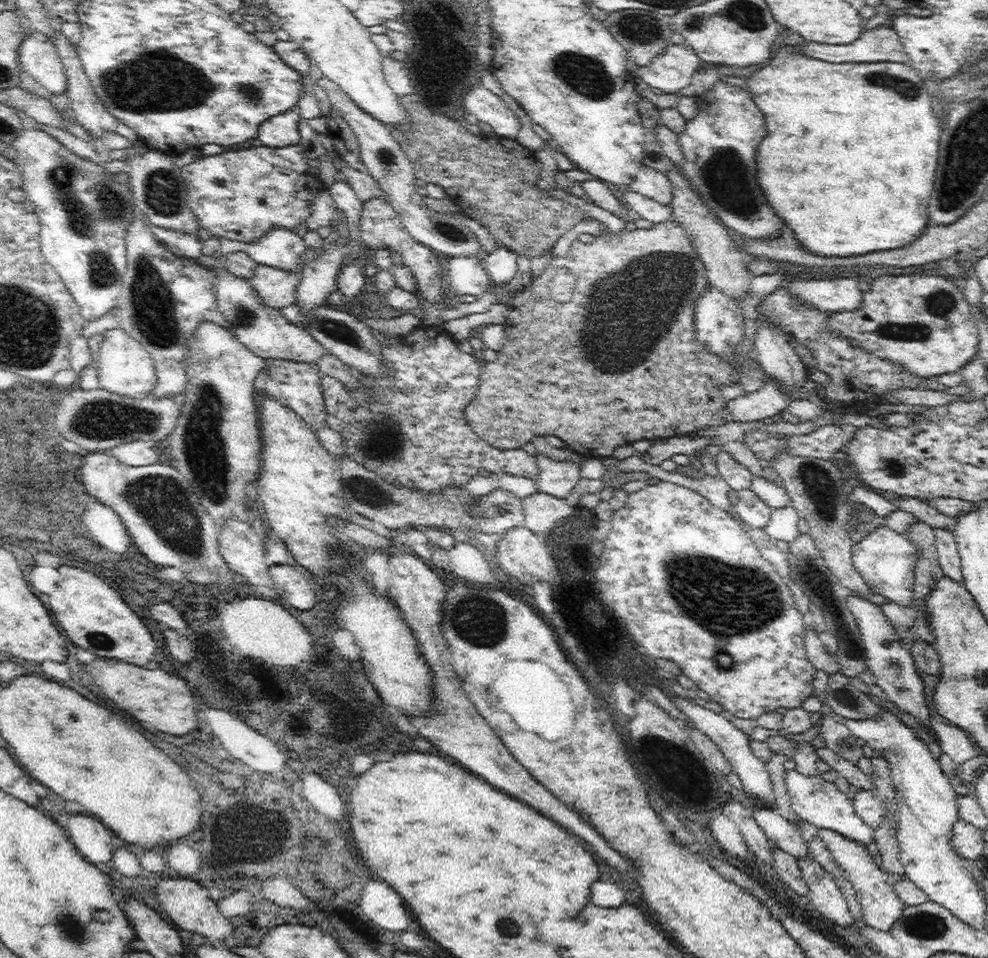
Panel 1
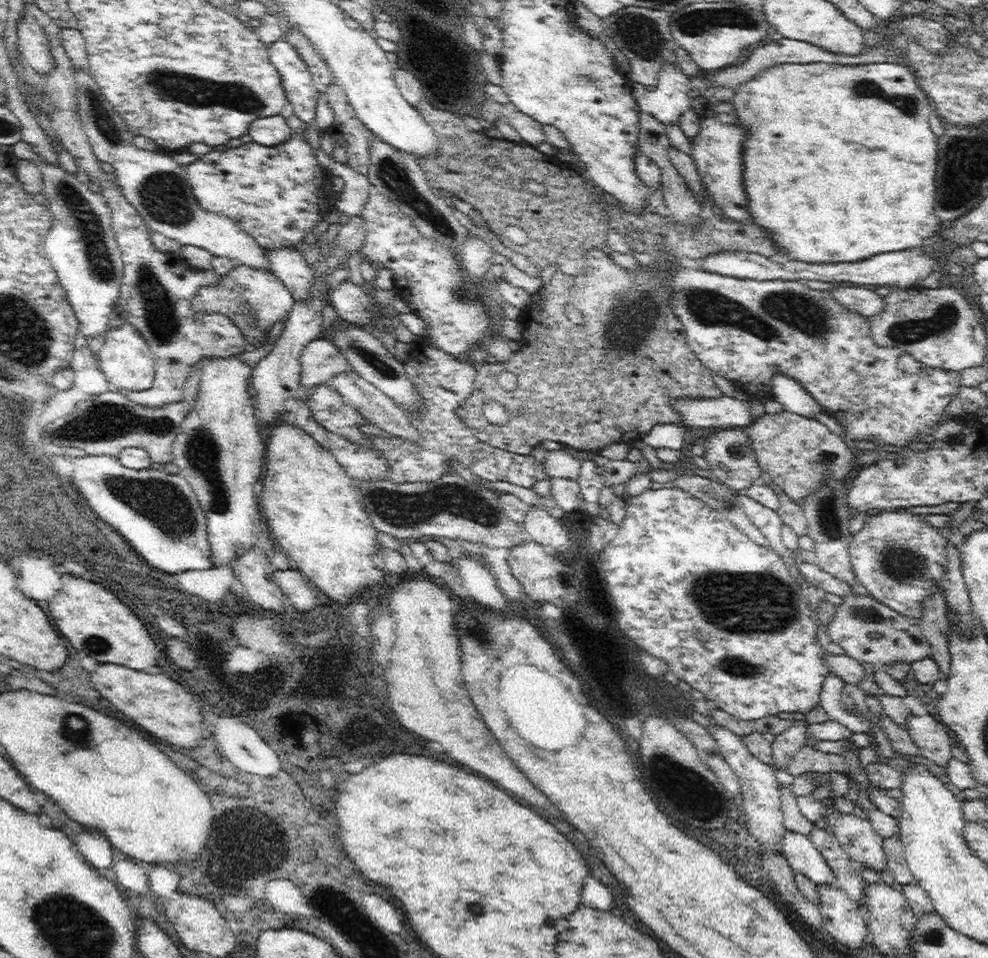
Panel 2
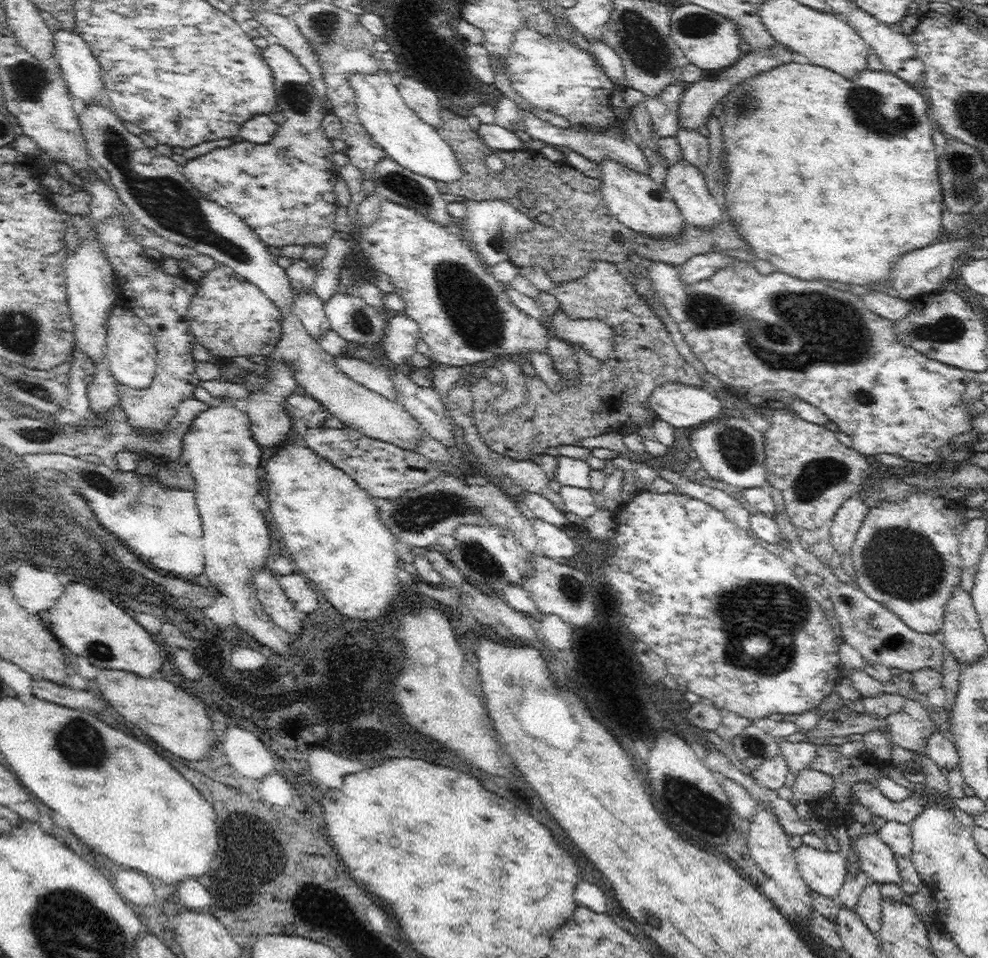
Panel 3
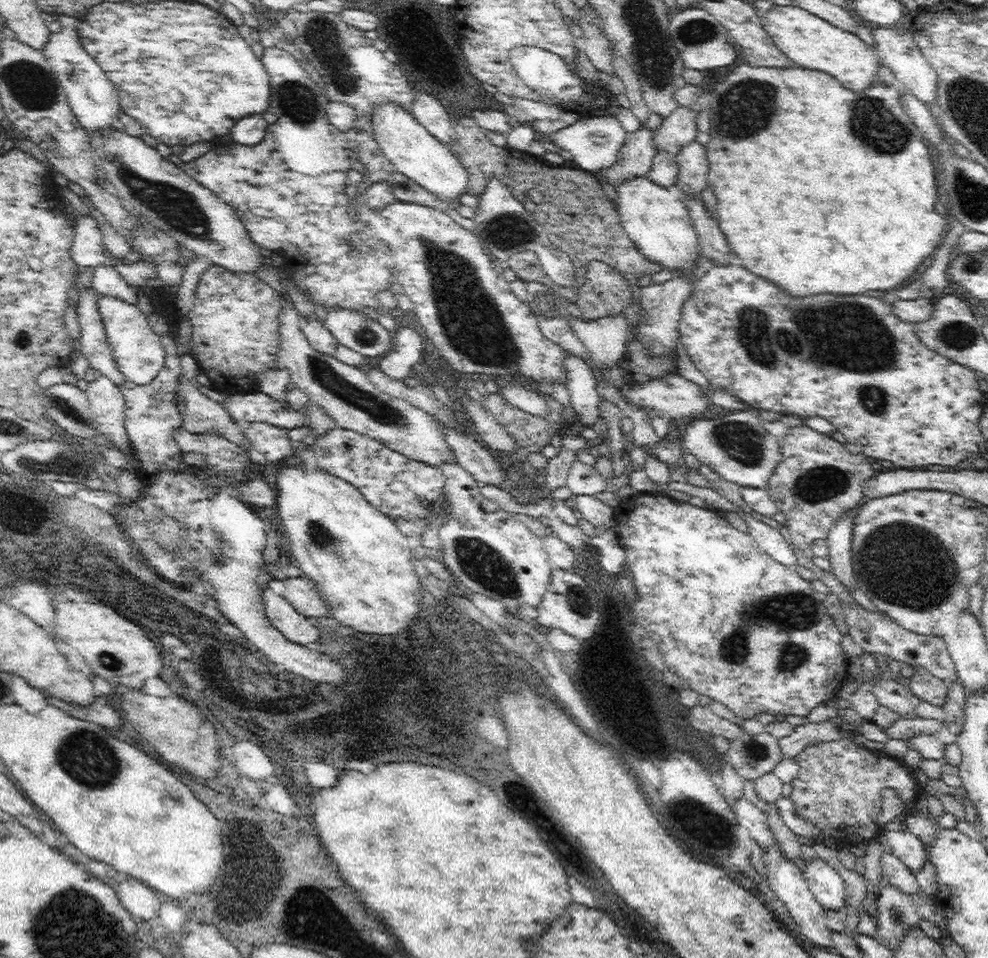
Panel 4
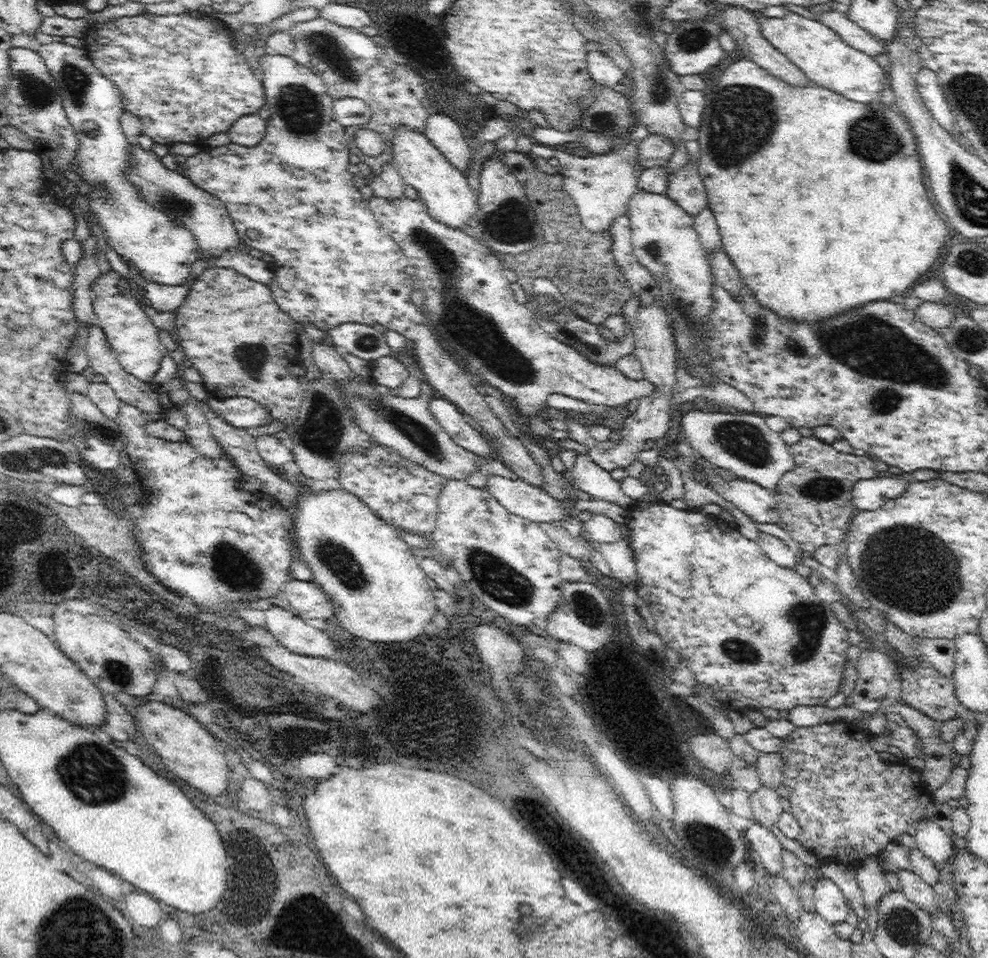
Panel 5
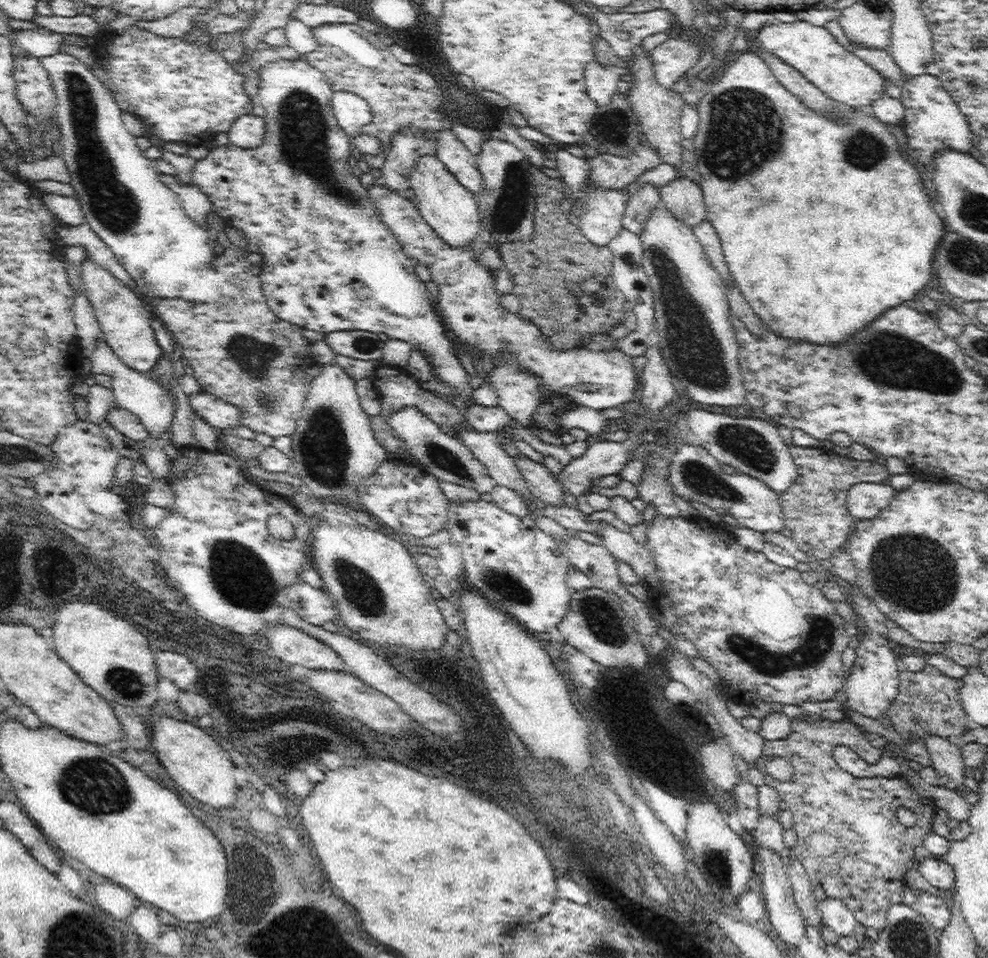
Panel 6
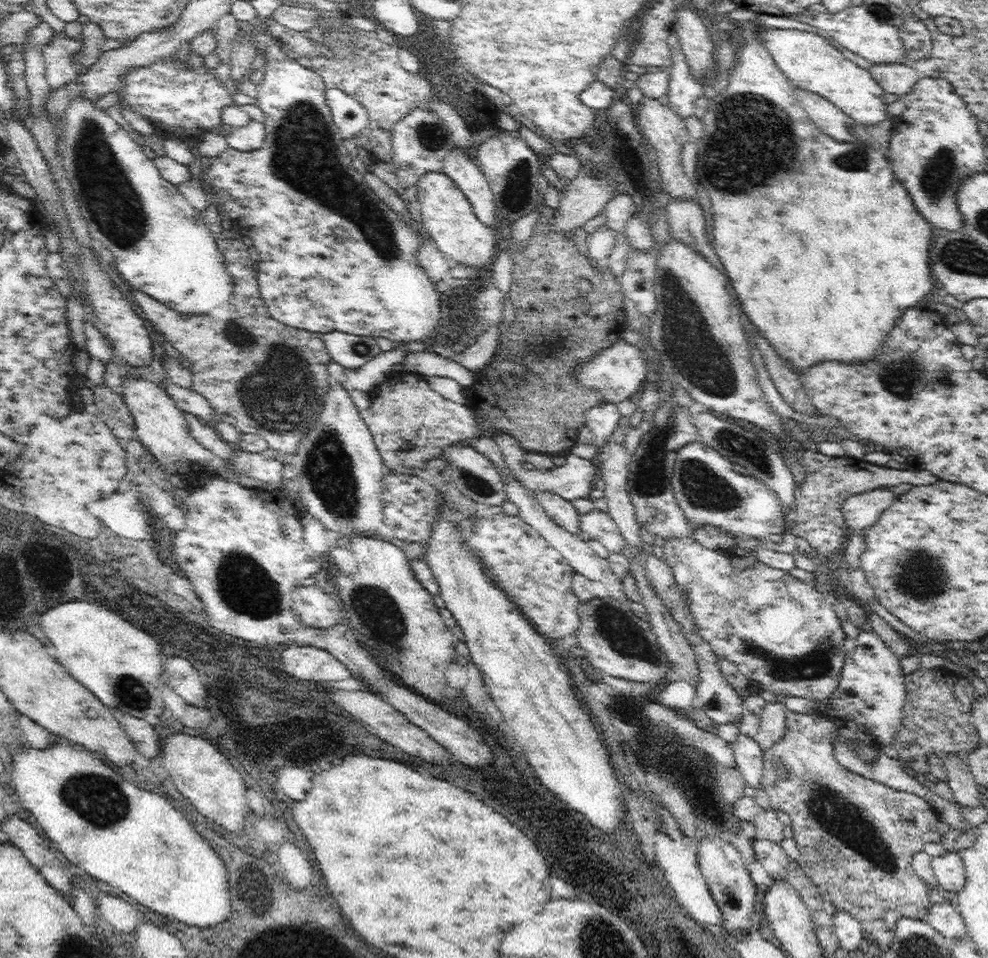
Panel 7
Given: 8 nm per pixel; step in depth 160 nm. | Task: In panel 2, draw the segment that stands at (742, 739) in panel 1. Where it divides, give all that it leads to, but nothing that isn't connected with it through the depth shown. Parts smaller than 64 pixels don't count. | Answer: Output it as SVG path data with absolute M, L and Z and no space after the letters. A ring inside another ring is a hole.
M718 723L707 726L708 732L716 739L722 756L735 772L741 786L741 794L743 795L743 814L746 827L749 834L754 837L760 847L757 849L761 853L770 851L770 853L781 853L782 836L786 831L783 815L780 783L776 779L774 769L766 763L760 762L758 757L752 756L748 751L748 747L742 741L742 737L734 734L730 729L718 725Z

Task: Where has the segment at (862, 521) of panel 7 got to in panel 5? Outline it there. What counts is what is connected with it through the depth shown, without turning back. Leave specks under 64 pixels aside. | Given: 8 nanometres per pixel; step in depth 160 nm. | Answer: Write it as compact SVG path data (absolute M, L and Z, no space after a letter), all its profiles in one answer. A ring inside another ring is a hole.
M909 477L862 480L852 487L851 501L860 511L877 511L887 500L895 500L906 488Z

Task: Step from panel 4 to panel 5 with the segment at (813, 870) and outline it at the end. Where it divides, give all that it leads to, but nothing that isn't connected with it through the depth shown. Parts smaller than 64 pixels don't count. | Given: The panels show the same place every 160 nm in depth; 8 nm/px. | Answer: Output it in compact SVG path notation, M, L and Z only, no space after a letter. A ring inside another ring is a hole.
M820 879L813 893L815 912L826 922L836 926L848 920L850 908L842 891L830 880Z

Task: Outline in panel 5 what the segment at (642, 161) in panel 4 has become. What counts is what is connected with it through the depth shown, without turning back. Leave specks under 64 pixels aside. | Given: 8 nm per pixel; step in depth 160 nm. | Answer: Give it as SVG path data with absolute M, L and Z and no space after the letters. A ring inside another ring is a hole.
M624 142L617 150L595 153L587 157L576 156L570 150L554 150L559 160L559 173L563 176L563 187L575 202L581 225L589 233L610 234L617 218L627 214L633 194L636 192L636 178L641 173L634 169L633 148L635 145Z

